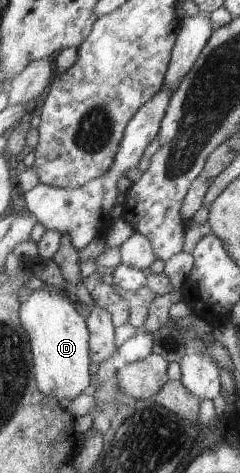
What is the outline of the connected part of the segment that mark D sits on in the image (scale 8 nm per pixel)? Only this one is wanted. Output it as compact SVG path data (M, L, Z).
M44 285L22 299L18 313L30 342L36 391L55 403L61 399L71 402L82 395L92 379L89 374L88 330L75 310L74 301L55 287Z

